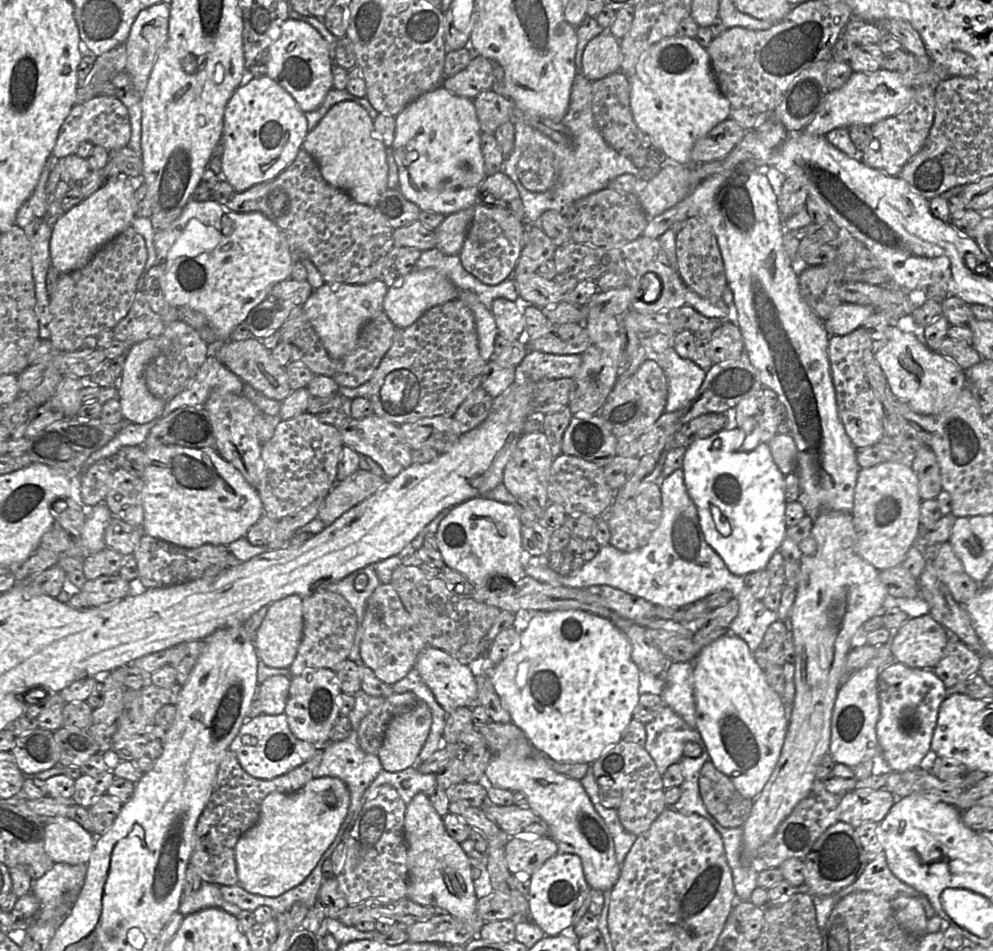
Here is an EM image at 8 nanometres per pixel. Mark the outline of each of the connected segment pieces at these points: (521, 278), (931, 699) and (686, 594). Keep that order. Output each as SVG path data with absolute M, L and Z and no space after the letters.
M537 272L512 275L518 296L528 304L545 307L565 299L565 293L554 279L545 279Z
M894 659L879 673L878 695L880 718L877 723L877 738L886 766L891 771L899 773L919 767L922 760L931 750L939 710L943 701L948 697L946 686L932 669L910 668Z
M682 468L675 470L670 476L665 478L660 488L662 496L662 517L649 542L641 549L634 552L622 552L612 545L602 546L592 560L586 562L579 571L572 571L567 576L562 576L549 568L548 553L531 556L525 567L525 575L542 583L548 583L553 586L566 586L569 588L587 588L596 585L607 585L629 595L641 597L654 605L678 608L704 599L713 592L728 590L732 593L733 598L736 598L739 602L739 612L731 622L729 632L744 640L749 649L755 652L762 644L764 634L769 625L779 620L778 613L769 610L763 604L763 601L754 598L744 584L743 578L731 573L722 558L707 544L699 523L696 506L685 486Z

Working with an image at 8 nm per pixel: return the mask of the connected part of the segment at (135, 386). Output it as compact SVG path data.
M149 338L129 347L119 383L118 398L125 419L145 424L161 417L166 401L149 392L144 372L159 352L159 339Z

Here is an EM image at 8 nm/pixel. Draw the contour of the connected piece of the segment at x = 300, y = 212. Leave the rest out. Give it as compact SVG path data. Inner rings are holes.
M300 148L295 159L274 179L256 184L244 191L236 191L226 180L219 180L215 188L211 190L212 200L226 206L235 212L253 212L258 211L273 221L284 234L293 261L300 261L308 258L317 267L325 283L345 283L345 284L366 284L376 279L381 279L381 272L385 258L394 246L393 228L387 222L384 215L377 209L364 204L357 203L345 192L329 184L321 174L319 166L314 158L303 148Z

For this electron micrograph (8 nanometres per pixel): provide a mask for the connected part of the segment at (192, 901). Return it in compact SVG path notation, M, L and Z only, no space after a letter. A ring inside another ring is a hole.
M206 882L196 892L183 894L179 911L186 916L205 908L220 908L234 916L242 911L238 906L224 900L218 885Z

